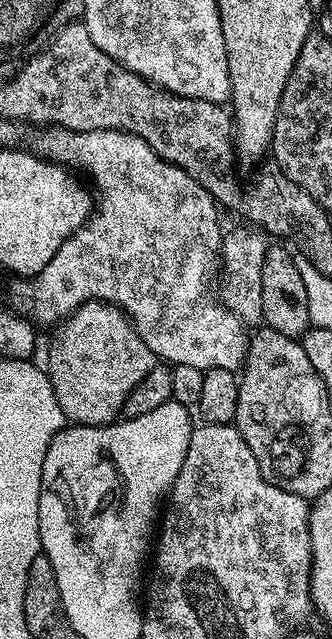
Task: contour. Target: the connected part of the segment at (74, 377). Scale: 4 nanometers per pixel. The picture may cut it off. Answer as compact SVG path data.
M89 300L87 304L77 308L61 321L53 332L54 337L50 340L48 373L52 390L56 394L56 401L59 402L65 419L74 424L105 426L111 423L121 413L128 394L132 394L140 378L144 378L144 374L148 374L148 370L154 368L156 358L152 350L144 346L144 338L140 338L140 334L121 308L115 308L113 304L103 304L101 300Z

